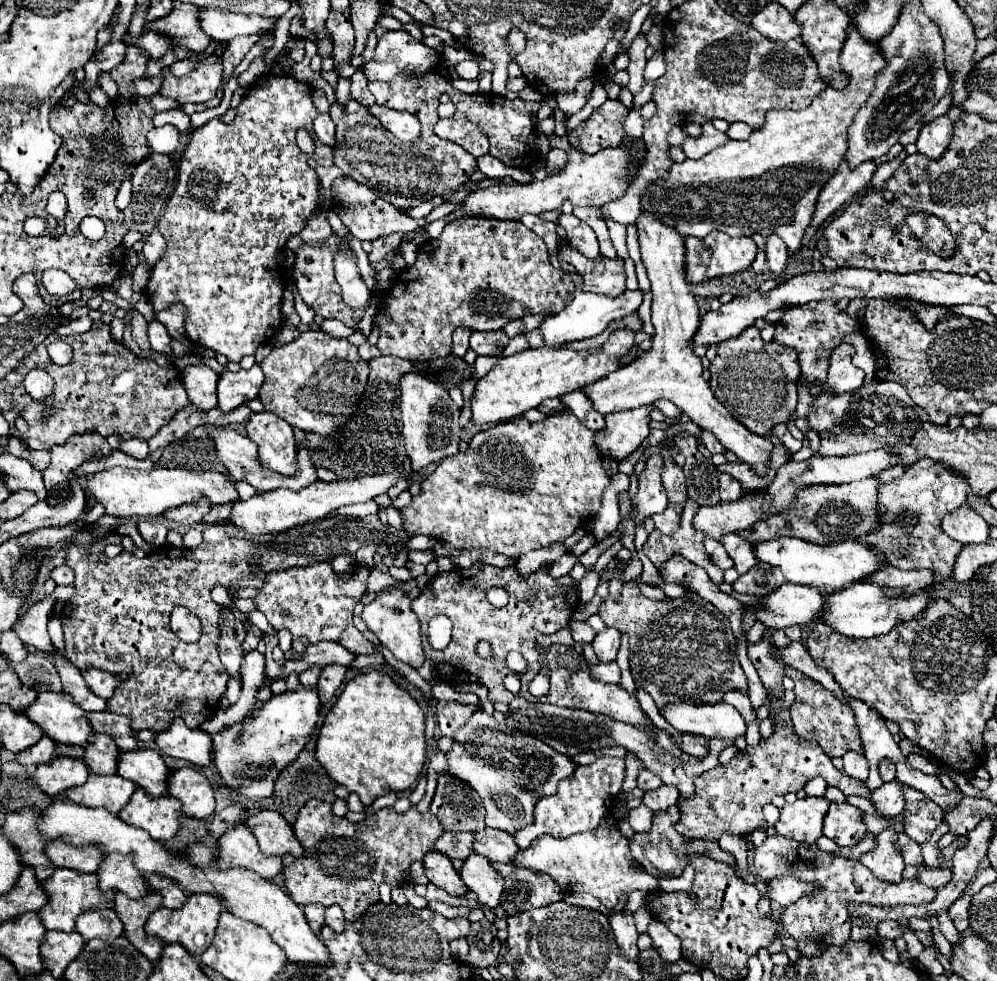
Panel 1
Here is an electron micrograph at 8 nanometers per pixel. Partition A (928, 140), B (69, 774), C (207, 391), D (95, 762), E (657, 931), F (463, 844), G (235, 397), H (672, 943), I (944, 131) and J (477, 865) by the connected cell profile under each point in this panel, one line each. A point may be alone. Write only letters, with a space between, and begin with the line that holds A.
A I
B
C
D
E H
F
G
J

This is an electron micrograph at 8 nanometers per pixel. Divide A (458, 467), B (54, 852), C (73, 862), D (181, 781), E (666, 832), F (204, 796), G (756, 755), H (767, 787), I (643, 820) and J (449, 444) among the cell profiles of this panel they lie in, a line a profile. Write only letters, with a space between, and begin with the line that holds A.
A
B C
D F
E
G H
I
J

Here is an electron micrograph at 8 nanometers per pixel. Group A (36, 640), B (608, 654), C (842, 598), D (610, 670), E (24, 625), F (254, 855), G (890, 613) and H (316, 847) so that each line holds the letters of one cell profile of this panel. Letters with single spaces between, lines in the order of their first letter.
A E
B
C G
D
F
H

